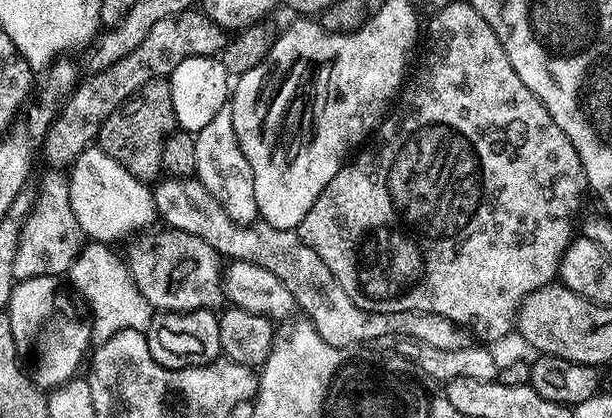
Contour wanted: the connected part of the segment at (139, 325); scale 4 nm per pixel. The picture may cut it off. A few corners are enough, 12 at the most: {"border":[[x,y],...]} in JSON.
{"border":[[86,243],[67,273],[93,311],[94,345],[145,332],[155,309],[128,264]]}

